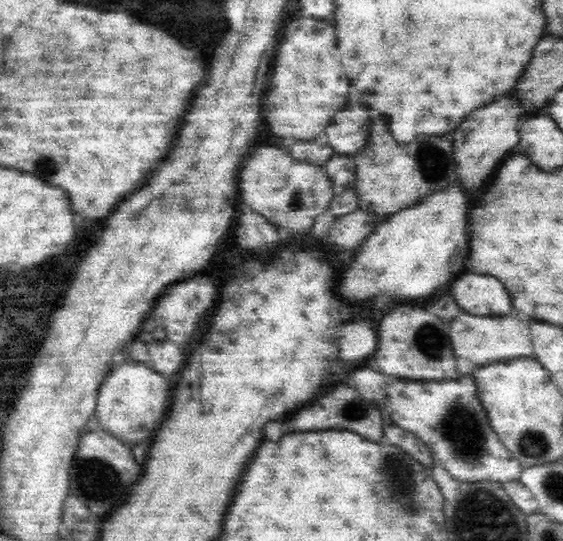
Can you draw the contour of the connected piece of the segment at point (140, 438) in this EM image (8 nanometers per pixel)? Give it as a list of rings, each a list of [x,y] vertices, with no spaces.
[[[125,360],[119,368],[108,375],[103,381],[96,400],[96,410],[94,418],[97,418],[99,427],[109,434],[129,444],[135,442],[147,442],[151,437],[151,432],[163,418],[163,410],[167,404],[167,398],[171,388],[171,378],[160,375],[145,363],[135,363]]]

